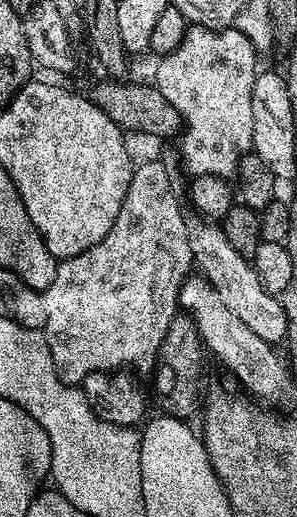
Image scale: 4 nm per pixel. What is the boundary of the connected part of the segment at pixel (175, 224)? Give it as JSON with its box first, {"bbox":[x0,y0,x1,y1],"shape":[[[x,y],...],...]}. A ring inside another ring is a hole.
{"bbox":[42,158,195,385],"shape":[[[155,158],[155,160],[146,160],[143,164],[139,163],[132,174],[128,194],[124,194],[124,206],[120,206],[120,214],[116,214],[116,222],[112,222],[112,230],[108,230],[108,234],[104,234],[104,238],[100,242],[96,242],[96,246],[84,250],[84,254],[76,254],[59,263],[56,278],[52,278],[52,286],[46,288],[42,297],[46,311],[46,327],[44,329],[46,345],[50,351],[56,374],[65,384],[81,385],[82,380],[94,372],[110,374],[115,370],[133,370],[135,373],[149,373],[153,369],[158,359],[160,346],[164,342],[164,336],[168,334],[168,326],[179,311],[178,295],[182,289],[182,284],[186,281],[187,276],[191,275],[192,269],[195,267],[192,246],[188,246],[187,217],[182,216],[182,208],[178,205],[174,192],[176,192],[175,185],[171,184],[168,172],[166,167],[162,165],[161,159]]]}

